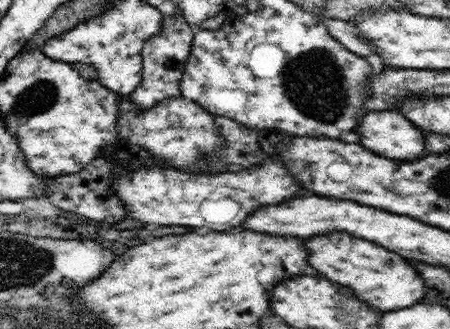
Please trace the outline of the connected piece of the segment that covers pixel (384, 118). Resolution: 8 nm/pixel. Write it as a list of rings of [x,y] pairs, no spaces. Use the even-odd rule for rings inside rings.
[[[368,112],[358,122],[356,132],[360,144],[386,158],[420,160],[427,153],[424,133],[400,112]]]

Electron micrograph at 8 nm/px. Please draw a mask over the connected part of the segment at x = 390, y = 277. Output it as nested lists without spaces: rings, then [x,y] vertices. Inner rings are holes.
[[[332,232],[328,236],[310,238],[306,242],[306,248],[310,250],[310,264],[320,274],[324,274],[332,282],[352,288],[354,292],[350,294],[356,294],[358,298],[380,308],[382,312],[414,306],[416,302],[422,302],[426,296],[426,284],[418,270],[400,254],[388,252],[378,244],[352,238],[344,232]]]

